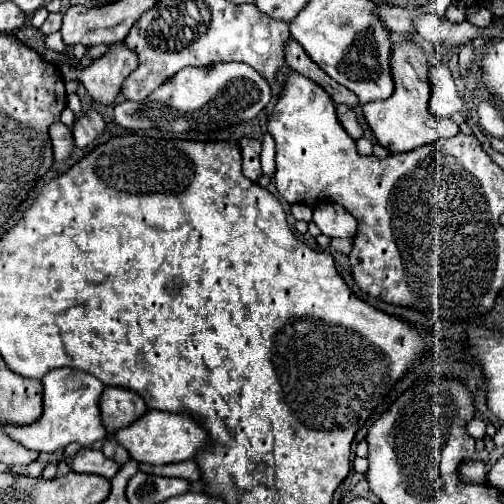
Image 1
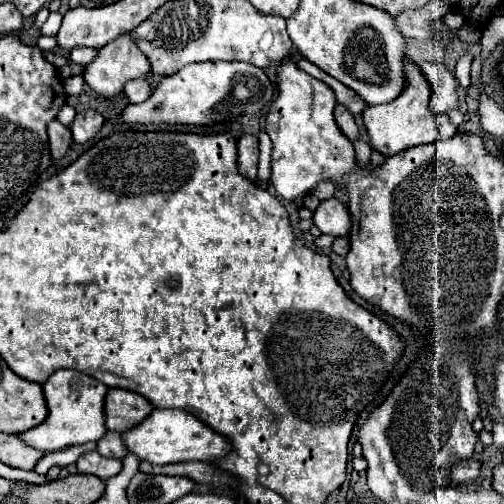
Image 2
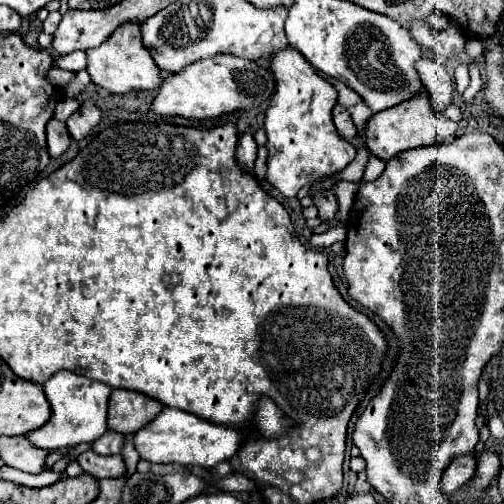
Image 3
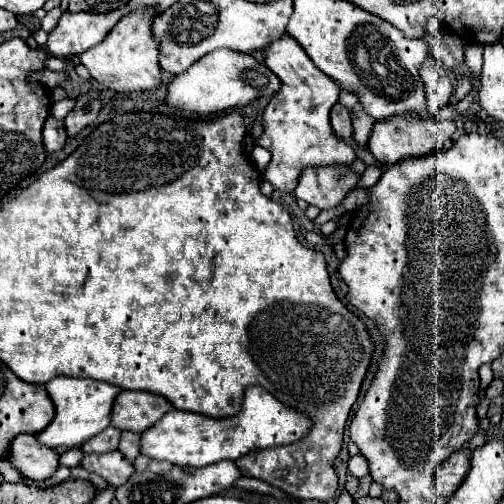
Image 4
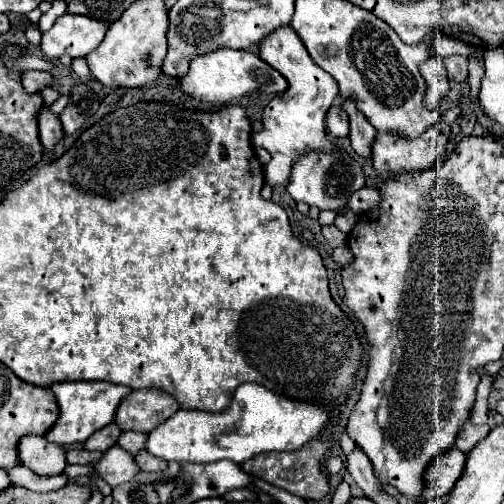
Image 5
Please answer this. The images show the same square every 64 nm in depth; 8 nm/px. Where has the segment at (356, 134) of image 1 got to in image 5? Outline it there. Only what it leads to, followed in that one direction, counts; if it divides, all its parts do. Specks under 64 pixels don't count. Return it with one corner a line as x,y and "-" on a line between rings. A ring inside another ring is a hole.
334,104
334,106
328,110
326,126
328,126
328,132
330,132
334,138
346,138
346,136
348,136
348,132
350,132
348,114
342,110
340,104

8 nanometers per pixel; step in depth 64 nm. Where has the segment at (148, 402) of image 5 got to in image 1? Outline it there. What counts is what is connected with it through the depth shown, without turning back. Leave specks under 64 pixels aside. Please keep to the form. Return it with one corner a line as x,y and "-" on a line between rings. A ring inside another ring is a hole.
106,386
100,394
100,416
108,434
114,434
116,430
130,426
144,412
144,400
128,388

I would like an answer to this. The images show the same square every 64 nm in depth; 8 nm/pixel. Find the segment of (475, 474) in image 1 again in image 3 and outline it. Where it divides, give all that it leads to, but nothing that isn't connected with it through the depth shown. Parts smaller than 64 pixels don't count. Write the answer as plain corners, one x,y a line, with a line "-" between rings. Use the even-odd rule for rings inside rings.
466,454
466,456
456,456
450,466
444,470
442,476
442,486
446,494
456,492
460,486
464,486
466,482
470,482
474,478
476,472
476,456
474,454

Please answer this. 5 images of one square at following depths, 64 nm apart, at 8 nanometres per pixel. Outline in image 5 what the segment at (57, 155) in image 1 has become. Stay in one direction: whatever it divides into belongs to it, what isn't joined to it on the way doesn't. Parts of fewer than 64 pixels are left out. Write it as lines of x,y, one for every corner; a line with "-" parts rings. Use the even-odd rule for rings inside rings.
48,108
40,110
38,128
40,128
40,142
44,148
54,148
64,136
64,130
62,130
58,116
54,116

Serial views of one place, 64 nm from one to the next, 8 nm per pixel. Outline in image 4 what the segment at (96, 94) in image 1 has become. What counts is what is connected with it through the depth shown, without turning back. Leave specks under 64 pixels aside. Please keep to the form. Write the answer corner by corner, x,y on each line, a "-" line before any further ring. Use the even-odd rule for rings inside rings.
146,8
134,10
132,14
124,16
96,48
90,48
88,52
80,54
80,60
88,68
90,76
96,82
116,92
156,88
162,80
160,80
160,64
158,64
158,46
150,30
154,18
156,18
156,12
152,10
146,10

